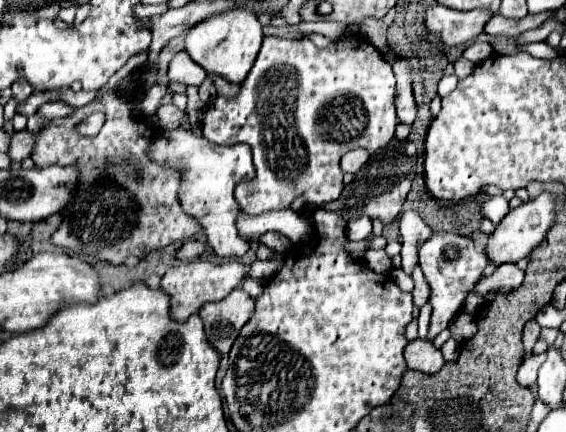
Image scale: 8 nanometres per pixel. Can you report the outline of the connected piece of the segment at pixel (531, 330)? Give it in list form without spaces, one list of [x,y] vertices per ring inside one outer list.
[[[529,320],[525,324],[525,330],[523,330],[523,344],[525,344],[525,358],[531,356],[531,350],[539,338],[539,332],[541,332],[541,326],[535,322],[535,320]]]

